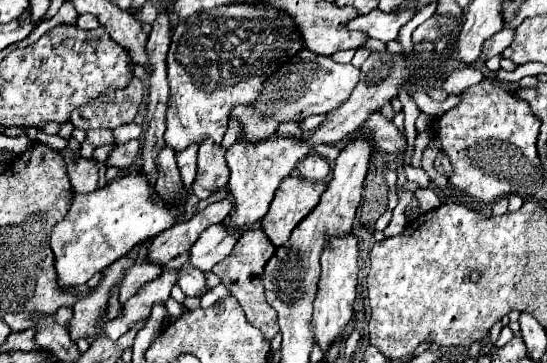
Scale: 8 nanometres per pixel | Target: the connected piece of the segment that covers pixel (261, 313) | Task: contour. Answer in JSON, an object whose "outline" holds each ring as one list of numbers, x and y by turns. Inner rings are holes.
{"outline":[[253,228,241,236,241,240,235,244,235,250,223,262,213,266,213,272,221,278,221,284,239,300,241,308,245,310,247,322,251,326,259,328,265,334,265,338,269,338,269,340,279,332,279,324,277,324,275,310,265,302,265,288,261,284,261,276,263,276,263,268,269,262,273,252,275,252,275,246,271,246,271,242,263,234,263,230]]}

